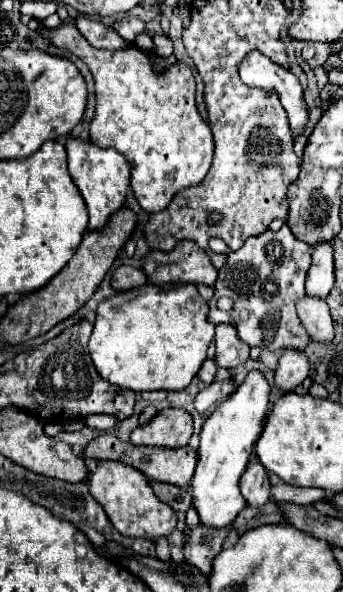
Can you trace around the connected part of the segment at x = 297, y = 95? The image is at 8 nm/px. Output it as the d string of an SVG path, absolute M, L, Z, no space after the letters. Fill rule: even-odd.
M250 52L240 64L240 78L248 86L276 90L280 94L280 102L284 110L288 112L292 134L294 136L310 134L306 130L308 104L304 102L302 84L292 72L284 70L282 66L276 66L270 58L266 58L260 52Z

